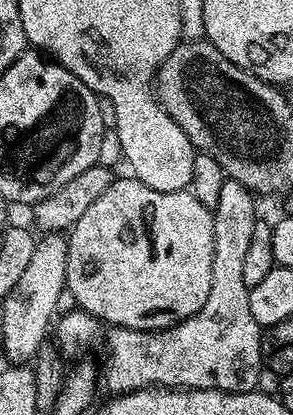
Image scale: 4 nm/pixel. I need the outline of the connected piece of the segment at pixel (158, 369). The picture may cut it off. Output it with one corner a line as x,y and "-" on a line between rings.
226,179
223,183
223,191
219,191
219,203
211,210
213,214
213,258
211,259
211,295
207,295
207,303
195,311
195,315
185,317
177,325
172,325
166,329
119,329
116,327
108,330
105,337
105,369
103,365
103,385
110,389
110,394
122,395
124,393
134,393
137,389
148,389
150,387
160,387
162,389
218,389
224,393
252,393
256,390
257,380
263,368
261,360
261,339
263,336
263,326
255,323
255,315
251,315
250,289
243,283
243,259
249,256
253,246
253,236
259,228
257,221
257,205
255,194
243,187
243,183

